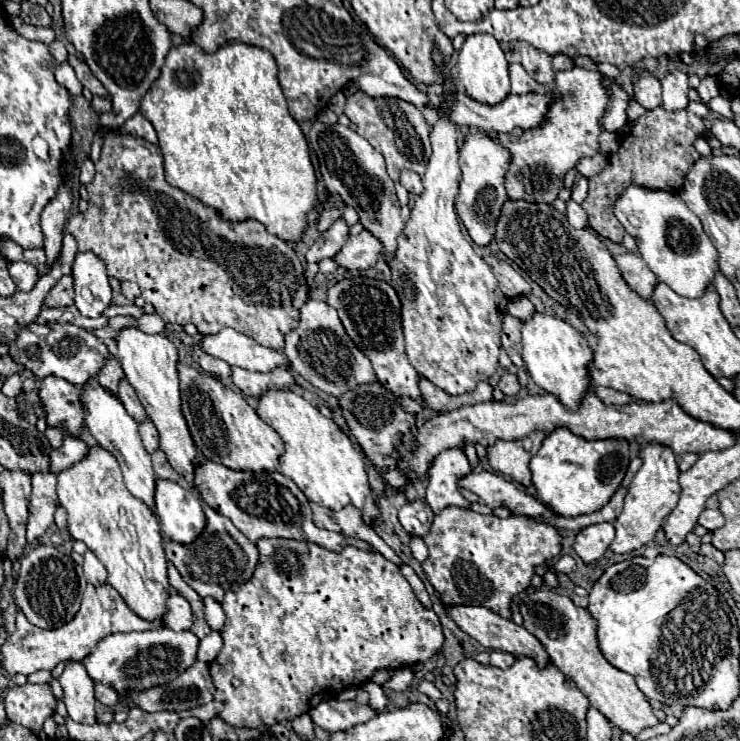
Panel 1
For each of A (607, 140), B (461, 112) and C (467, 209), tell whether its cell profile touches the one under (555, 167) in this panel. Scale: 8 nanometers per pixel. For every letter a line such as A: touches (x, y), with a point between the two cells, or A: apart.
A: touches (604, 130)
B: touches (545, 116)
C: touches (507, 164)

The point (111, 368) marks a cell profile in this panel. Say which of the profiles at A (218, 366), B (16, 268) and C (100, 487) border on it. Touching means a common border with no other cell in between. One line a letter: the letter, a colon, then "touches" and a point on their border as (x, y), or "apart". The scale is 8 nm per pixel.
A: apart
B: apart
C: apart

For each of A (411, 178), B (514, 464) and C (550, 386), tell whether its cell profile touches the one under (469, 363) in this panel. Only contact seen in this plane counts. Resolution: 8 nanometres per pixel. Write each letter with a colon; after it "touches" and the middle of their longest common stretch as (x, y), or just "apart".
A: touches (422, 186)
B: apart
C: apart

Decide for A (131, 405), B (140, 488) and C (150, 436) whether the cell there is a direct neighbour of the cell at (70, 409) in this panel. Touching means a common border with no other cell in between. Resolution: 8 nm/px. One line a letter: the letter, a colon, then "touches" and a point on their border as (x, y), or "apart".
A: apart
B: touches (82, 406)
C: apart

